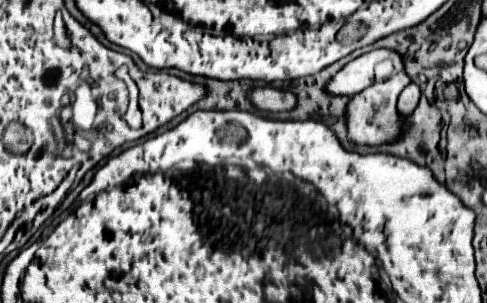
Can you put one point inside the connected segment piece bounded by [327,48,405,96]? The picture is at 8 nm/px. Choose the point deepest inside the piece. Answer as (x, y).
(357, 75)

